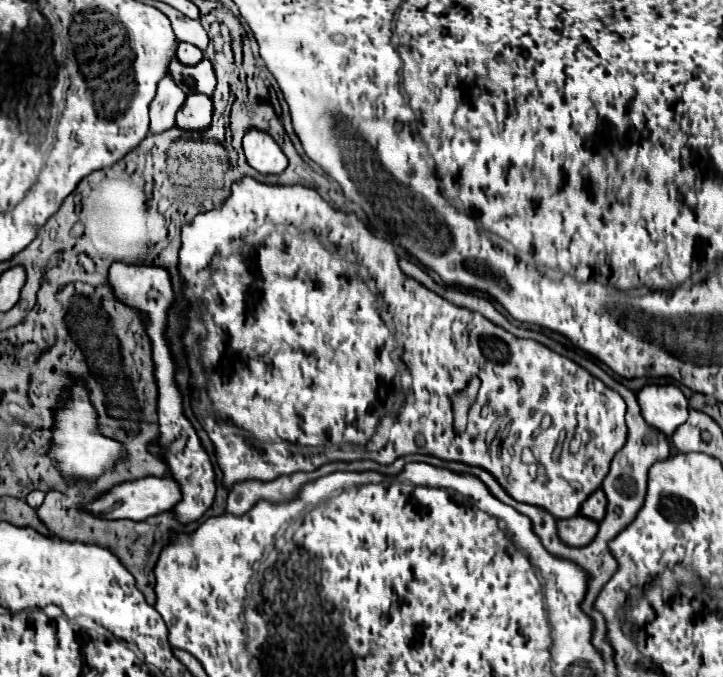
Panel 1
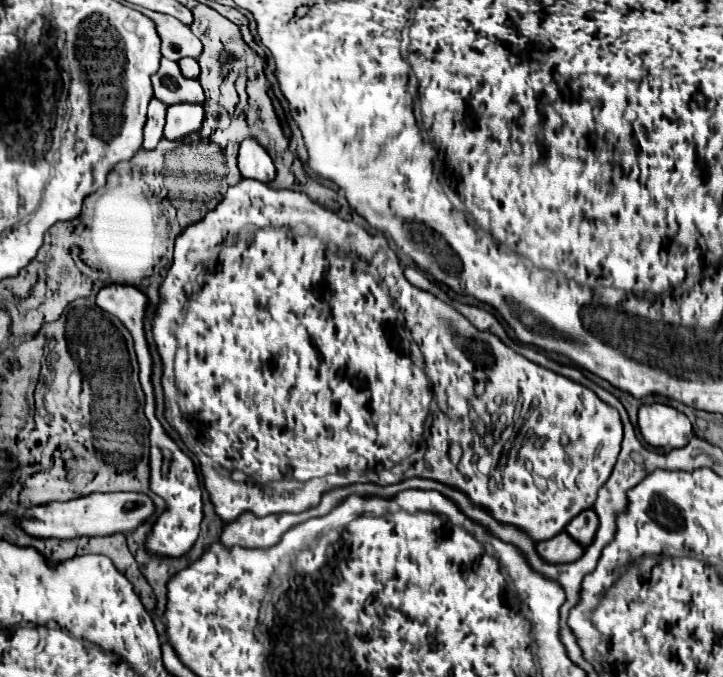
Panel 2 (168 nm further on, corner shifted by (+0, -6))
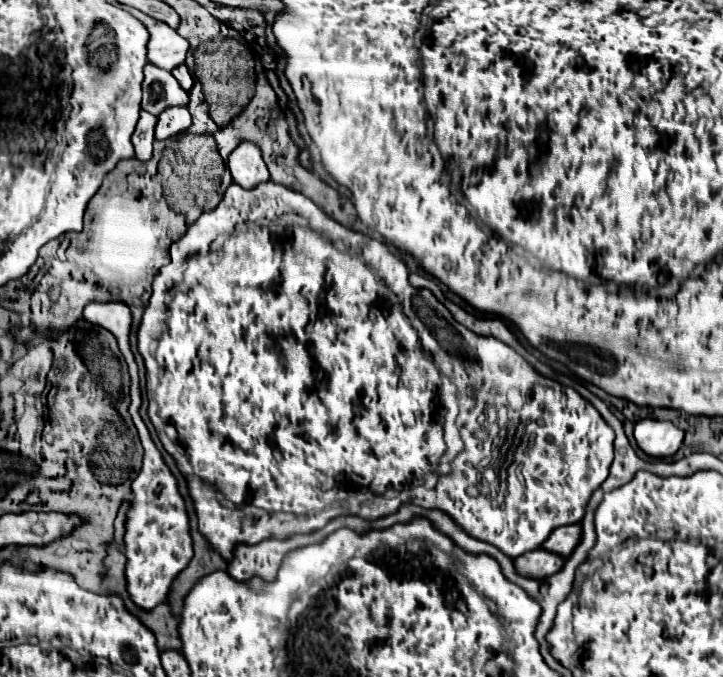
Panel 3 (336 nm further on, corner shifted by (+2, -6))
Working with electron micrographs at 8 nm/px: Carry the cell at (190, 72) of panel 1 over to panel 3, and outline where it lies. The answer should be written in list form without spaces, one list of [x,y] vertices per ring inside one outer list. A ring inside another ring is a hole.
[[[152,64],[144,68],[142,92],[144,92],[142,108],[154,116],[158,116],[162,110],[170,106],[188,106],[190,102],[190,94],[178,84],[172,72]],[[168,100],[188,100],[188,102],[168,102]]]

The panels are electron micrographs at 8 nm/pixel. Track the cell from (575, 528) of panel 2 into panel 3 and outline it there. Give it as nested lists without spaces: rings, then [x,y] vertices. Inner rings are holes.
[[[580,524],[560,526],[558,530],[554,530],[554,534],[550,534],[550,538],[542,546],[546,546],[546,550],[554,550],[556,554],[562,554],[564,558],[568,558],[574,552],[574,548],[578,546],[580,538],[582,538]]]

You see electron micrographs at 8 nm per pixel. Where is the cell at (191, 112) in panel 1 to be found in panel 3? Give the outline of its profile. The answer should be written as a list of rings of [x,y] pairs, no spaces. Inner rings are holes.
[[[170,106],[158,116],[156,124],[156,140],[166,140],[174,134],[188,130],[192,124],[192,116],[188,106]]]

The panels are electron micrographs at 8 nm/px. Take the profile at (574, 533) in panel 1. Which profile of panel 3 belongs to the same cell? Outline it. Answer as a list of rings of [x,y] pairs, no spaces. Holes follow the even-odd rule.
[[[544,548],[532,550],[530,554],[522,554],[514,562],[516,570],[522,570],[522,574],[530,574],[530,578],[546,578],[550,574],[556,574],[564,566],[562,556]]]

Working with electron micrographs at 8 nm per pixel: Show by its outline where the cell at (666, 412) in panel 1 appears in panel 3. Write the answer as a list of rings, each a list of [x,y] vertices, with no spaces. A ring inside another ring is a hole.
[[[644,418],[636,422],[634,438],[648,456],[674,456],[684,442],[684,430],[672,422]]]

